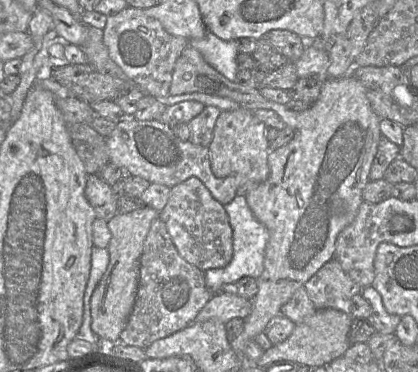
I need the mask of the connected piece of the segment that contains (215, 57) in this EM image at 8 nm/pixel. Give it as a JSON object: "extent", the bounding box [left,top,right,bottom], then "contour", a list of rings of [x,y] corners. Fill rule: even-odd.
{"extent":[188,31,239,82],"contour":[[[208,31],[202,39],[189,39],[188,45],[198,50],[203,59],[228,80],[236,82],[239,40],[225,41]]]}

